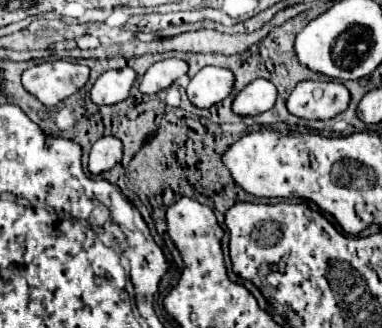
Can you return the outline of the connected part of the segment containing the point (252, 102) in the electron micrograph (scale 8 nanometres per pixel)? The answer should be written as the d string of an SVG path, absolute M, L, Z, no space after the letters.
M255 79L249 83L233 101L233 111L237 115L259 115L275 105L277 89L267 79Z

